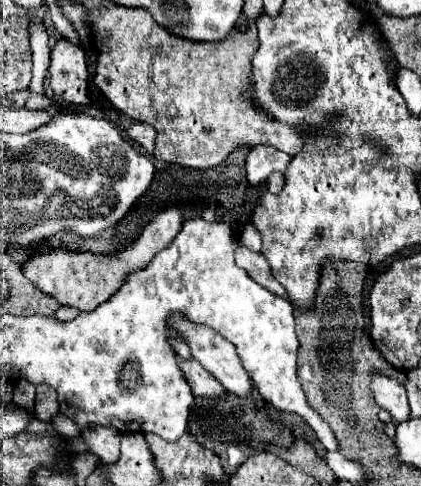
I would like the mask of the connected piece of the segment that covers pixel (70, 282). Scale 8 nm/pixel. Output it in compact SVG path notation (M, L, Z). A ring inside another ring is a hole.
M170 207L170 209L162 211L162 213L158 213L150 225L146 225L142 235L134 241L134 245L126 247L124 251L118 251L114 257L92 255L88 251L78 253L78 251L68 251L68 249L56 247L56 249L38 253L32 261L28 261L24 265L24 275L40 291L44 291L50 297L58 299L60 305L76 307L80 311L92 311L100 303L108 301L108 297L118 291L118 287L124 283L128 273L144 269L158 251L162 251L166 245L170 245L170 241L182 229L182 223L184 223L182 211L178 207Z

